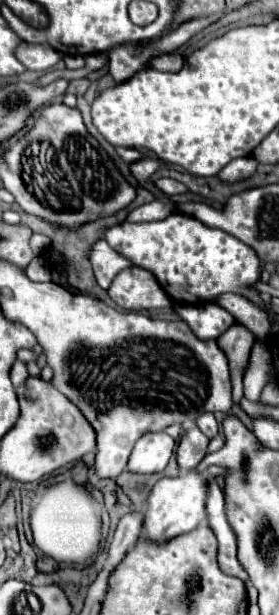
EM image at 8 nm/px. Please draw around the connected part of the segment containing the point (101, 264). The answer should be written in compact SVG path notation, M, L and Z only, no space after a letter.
M105 239L95 241L95 243L89 247L87 257L89 257L91 265L93 265L97 283L99 283L103 289L109 289L113 277L115 277L121 269L125 269L125 267L131 265L125 257L117 255L117 253L107 245Z

